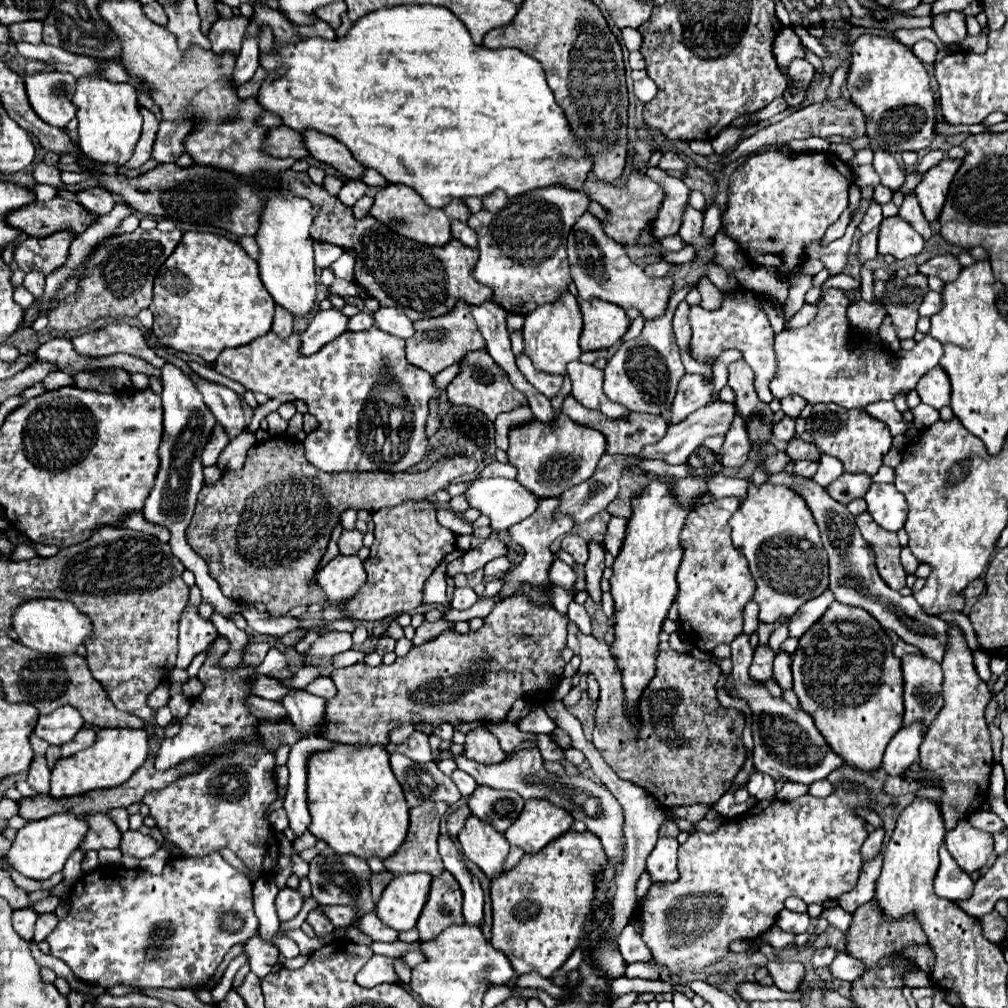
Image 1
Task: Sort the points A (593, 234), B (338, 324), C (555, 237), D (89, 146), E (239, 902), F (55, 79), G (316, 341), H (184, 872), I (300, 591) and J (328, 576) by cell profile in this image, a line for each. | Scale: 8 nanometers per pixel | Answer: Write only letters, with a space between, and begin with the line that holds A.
A
B G
C
D
E H
F
I
J

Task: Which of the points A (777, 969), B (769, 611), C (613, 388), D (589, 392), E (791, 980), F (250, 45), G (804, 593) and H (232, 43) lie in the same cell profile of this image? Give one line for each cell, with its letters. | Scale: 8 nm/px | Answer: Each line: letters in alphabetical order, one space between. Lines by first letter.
A E
B G
C
D
F
H

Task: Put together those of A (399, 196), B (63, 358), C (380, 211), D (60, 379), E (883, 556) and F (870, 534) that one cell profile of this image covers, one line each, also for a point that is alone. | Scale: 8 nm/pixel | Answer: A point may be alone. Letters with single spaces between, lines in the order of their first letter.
A C
B
D
E F

